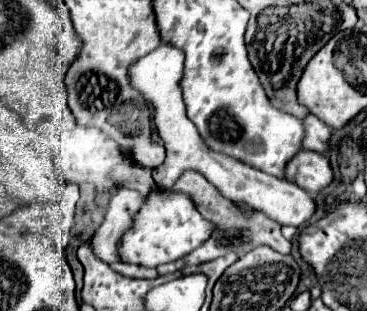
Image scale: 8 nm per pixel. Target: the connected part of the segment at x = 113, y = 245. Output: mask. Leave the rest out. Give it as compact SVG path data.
M128 189L118 190L112 196L104 222L99 226L99 230L95 230L95 238L89 240L91 250L101 262L111 264L119 260L119 236L123 234L123 228L131 224L135 212L141 208L145 200L146 198L137 191Z

